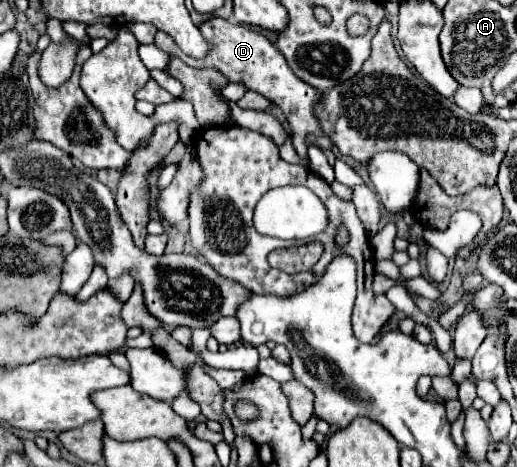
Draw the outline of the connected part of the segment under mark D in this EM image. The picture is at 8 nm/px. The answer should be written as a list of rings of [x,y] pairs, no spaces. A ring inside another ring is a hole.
[[[212,17],[212,19],[204,21],[204,23],[200,23],[198,29],[200,29],[202,37],[212,45],[212,49],[208,51],[208,57],[204,57],[204,59],[194,59],[194,57],[184,55],[182,49],[164,31],[156,33],[154,45],[158,49],[162,49],[164,53],[180,57],[190,67],[216,67],[220,73],[224,73],[228,77],[228,81],[244,83],[248,89],[252,89],[252,91],[264,95],[266,99],[270,99],[272,103],[276,103],[284,111],[284,115],[288,117],[296,151],[300,155],[306,155],[306,135],[314,133],[314,135],[322,137],[318,121],[312,115],[312,105],[320,97],[320,91],[316,91],[314,87],[310,87],[308,83],[298,79],[292,73],[292,69],[288,67],[286,59],[276,51],[276,47],[262,33],[258,33],[254,29],[248,29],[248,27],[240,25],[240,23],[232,25],[230,21],[220,19],[220,17]]]

